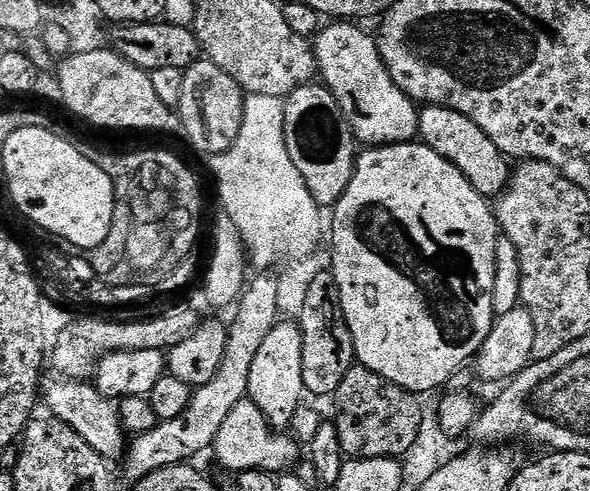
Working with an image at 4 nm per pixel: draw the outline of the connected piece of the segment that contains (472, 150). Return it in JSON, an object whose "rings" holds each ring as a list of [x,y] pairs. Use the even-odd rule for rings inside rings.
{"rings":[[[424,105],[420,109],[418,137],[423,144],[438,151],[438,155],[442,155],[442,159],[446,159],[451,165],[458,167],[458,171],[462,171],[465,179],[485,199],[496,199],[503,193],[510,176],[509,158],[505,157],[502,151],[498,151],[498,147],[494,147],[490,135],[486,135],[486,131],[482,131],[482,127],[478,127],[478,123],[474,123],[474,119],[466,119],[466,115],[441,105]]]}

